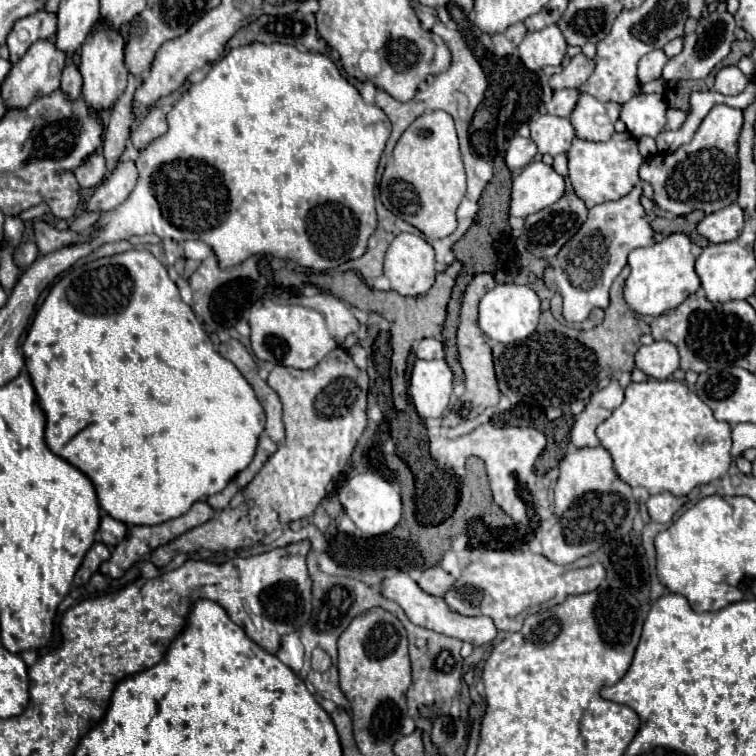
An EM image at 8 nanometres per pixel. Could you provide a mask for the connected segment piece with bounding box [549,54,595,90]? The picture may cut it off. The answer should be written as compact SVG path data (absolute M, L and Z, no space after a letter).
M577 54L571 58L571 62L559 74L553 74L549 78L549 84L553 90L579 88L593 74L593 68L595 68L593 60L589 60L585 54Z

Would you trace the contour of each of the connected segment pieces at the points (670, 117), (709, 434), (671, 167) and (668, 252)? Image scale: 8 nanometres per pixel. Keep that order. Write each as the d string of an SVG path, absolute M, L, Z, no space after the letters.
M669 108L669 110L667 110L667 128L669 128L669 130L679 128L679 126L685 122L685 118L687 118L687 114L685 114L683 110Z
M645 380L641 384L631 382L625 388L623 404L597 428L597 438L611 454L619 478L633 488L647 488L649 494L671 492L673 496L687 496L697 486L717 482L731 464L729 424L715 420L711 408L693 390L677 380Z
M717 104L701 122L689 144L679 146L669 154L655 154L647 158L639 170L639 176L655 190L655 204L675 216L685 216L693 210L713 214L729 204L737 202L739 192L739 168L737 168L737 138L743 124L743 112Z
M671 234L653 246L635 248L629 254L629 266L631 274L625 282L623 296L625 302L639 314L659 316L667 310L673 310L701 286L701 280L695 272L695 256L691 254L691 240L687 234Z

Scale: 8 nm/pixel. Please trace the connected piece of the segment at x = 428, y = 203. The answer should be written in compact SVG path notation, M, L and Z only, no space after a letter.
M425 112L403 132L393 150L393 164L383 172L379 192L387 210L419 228L427 238L445 238L455 232L455 212L465 196L465 170L455 124L447 112Z

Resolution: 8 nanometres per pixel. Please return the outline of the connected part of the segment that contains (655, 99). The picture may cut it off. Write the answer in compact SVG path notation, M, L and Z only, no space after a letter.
M639 94L623 104L621 120L635 138L655 138L665 128L665 110L667 102L663 94Z

